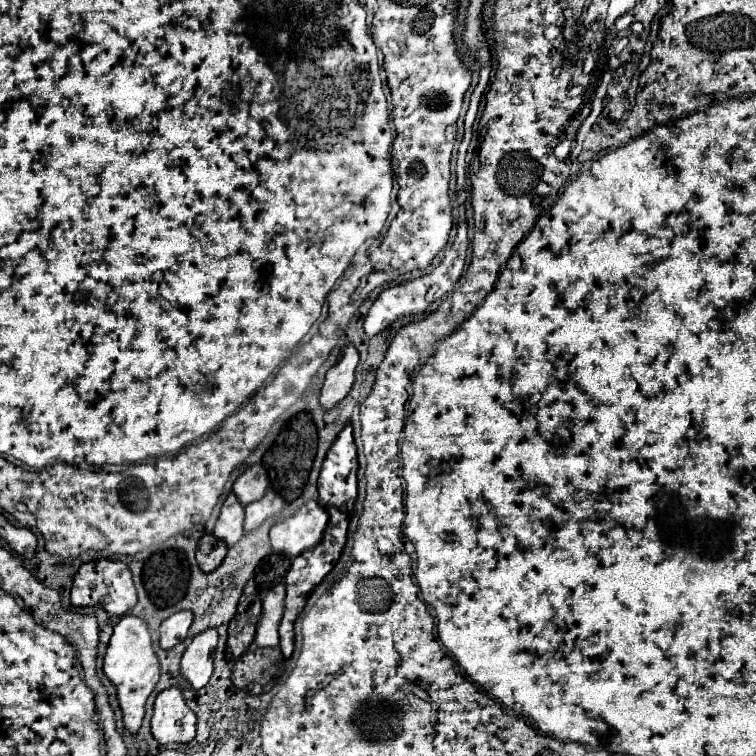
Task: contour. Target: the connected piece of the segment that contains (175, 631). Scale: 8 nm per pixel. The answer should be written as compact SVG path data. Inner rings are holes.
M177 612L177 614L169 616L167 620L163 620L159 646L163 650L169 650L175 644L183 642L187 638L187 630L189 630L191 622L193 622L193 614L191 612Z

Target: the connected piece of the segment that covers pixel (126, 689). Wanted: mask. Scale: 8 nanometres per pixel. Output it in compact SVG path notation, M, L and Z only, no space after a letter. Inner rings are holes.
M123 616L121 622L115 626L109 646L107 646L103 672L111 680L111 684L117 688L117 700L119 700L119 706L123 712L125 730L129 734L137 734L143 714L145 714L145 702L159 680L159 660L153 652L147 624L141 618Z

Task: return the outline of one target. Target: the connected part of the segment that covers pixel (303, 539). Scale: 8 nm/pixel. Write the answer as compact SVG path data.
M307 502L293 518L277 522L271 528L273 552L295 558L299 552L313 548L321 540L327 520L327 512L317 502Z

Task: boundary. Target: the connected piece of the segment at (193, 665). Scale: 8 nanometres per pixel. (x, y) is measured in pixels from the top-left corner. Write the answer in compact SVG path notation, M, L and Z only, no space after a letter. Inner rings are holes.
M205 630L193 638L181 658L181 676L193 690L203 688L213 672L213 652L217 646L217 630Z

